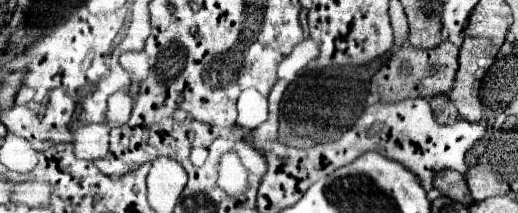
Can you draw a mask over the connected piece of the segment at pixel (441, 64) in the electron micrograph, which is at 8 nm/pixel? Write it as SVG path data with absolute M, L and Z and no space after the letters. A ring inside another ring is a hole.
M443 41L439 47L435 47L435 51L415 51L413 47L399 49L389 59L389 63L385 63L371 79L371 93L377 93L383 103L395 103L409 97L429 99L435 95L449 93L457 71L457 57L459 57L459 49L449 41Z

